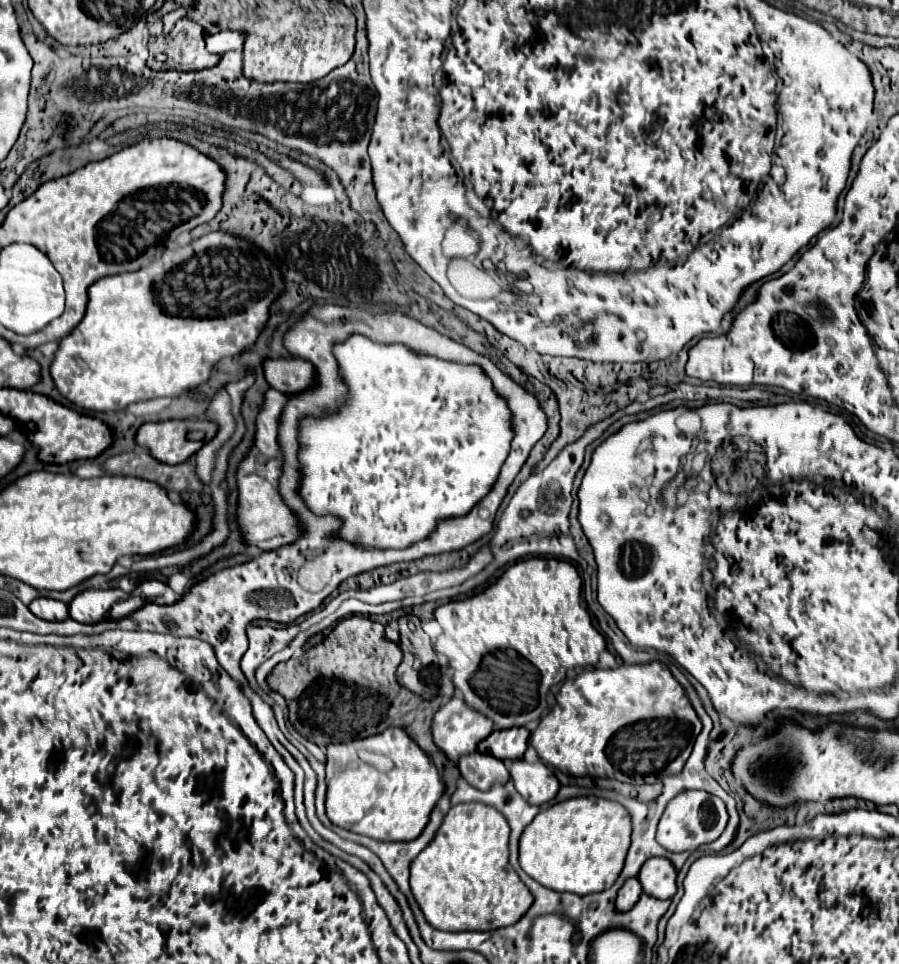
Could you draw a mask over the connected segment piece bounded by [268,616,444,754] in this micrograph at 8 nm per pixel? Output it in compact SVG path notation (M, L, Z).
M350 616L340 620L324 642L304 652L302 658L278 664L270 672L268 684L286 698L296 732L318 746L368 738L390 726L402 726L426 754L440 752L432 742L430 724L444 698L424 700L404 688L396 680L400 662L402 650L384 638L380 622L372 622L366 616Z

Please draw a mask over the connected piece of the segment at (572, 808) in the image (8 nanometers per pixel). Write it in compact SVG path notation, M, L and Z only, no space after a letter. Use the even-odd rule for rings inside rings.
M578 796L564 802L550 806L548 810L540 812L530 826L526 826L520 838L520 866L522 870L538 880L540 884L558 890L558 892L572 892L572 894L594 894L610 888L624 868L624 856L630 848L630 834L632 822L628 820L630 812L612 800L596 798L596 796Z

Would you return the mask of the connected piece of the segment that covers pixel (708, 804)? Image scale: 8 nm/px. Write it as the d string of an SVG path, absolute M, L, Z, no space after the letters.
M686 790L678 794L672 802L668 802L658 824L656 840L670 852L694 852L698 846L718 840L726 824L728 824L728 812L720 798L702 790Z

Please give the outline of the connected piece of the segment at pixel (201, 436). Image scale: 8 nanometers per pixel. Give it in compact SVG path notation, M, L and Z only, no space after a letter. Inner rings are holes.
M164 420L164 422L148 422L140 426L136 434L136 442L140 446L150 448L152 456L164 464L180 464L186 462L190 456L194 456L206 442L210 442L218 432L218 424L210 420Z

